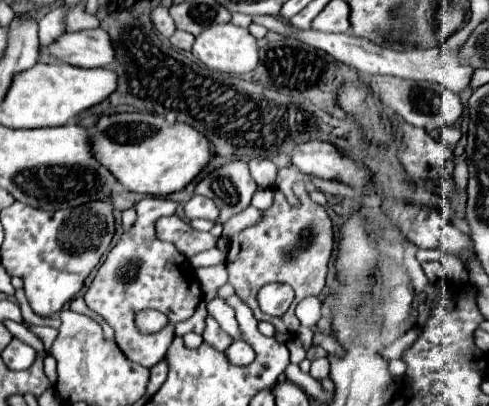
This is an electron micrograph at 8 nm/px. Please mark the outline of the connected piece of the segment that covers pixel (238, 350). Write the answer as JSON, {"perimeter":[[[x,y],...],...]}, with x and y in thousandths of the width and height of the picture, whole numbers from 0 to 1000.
{"perimeter":[[[479,840],[458,869],[474,899],[511,899],[519,889],[519,865],[503,840]]]}

